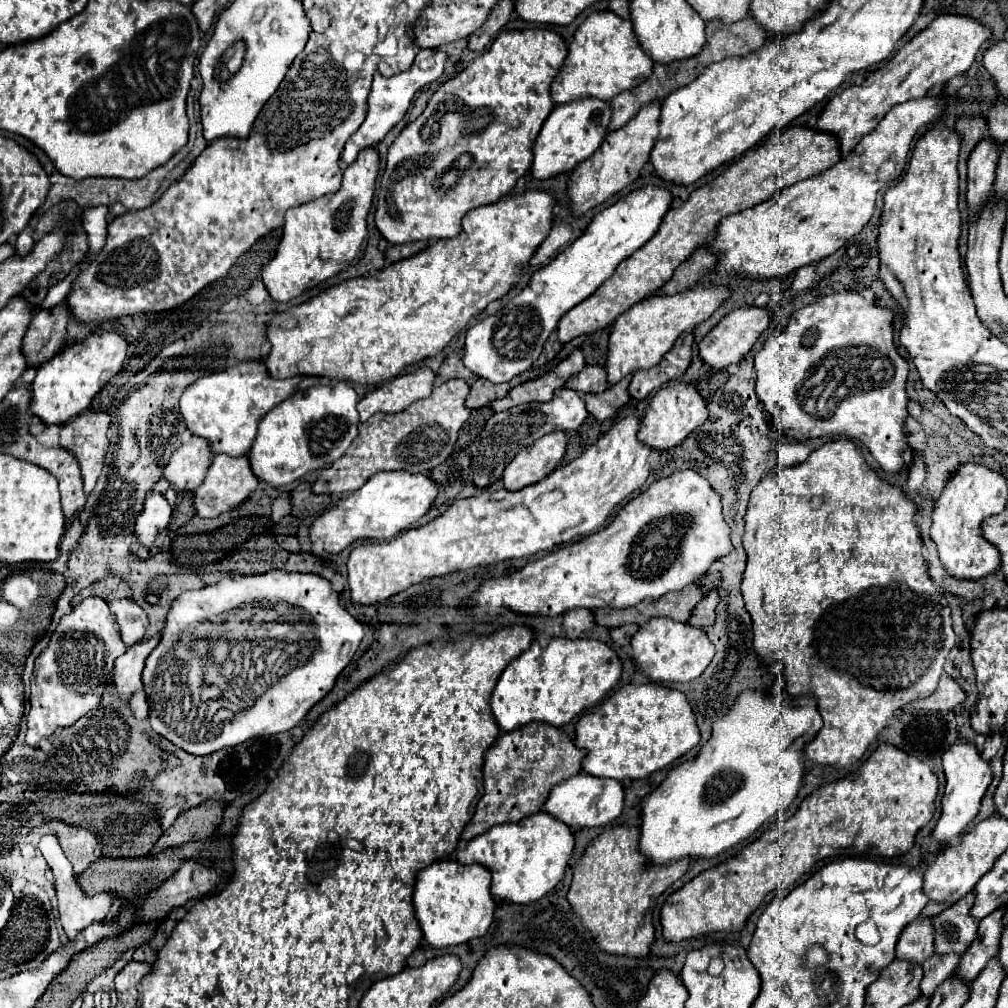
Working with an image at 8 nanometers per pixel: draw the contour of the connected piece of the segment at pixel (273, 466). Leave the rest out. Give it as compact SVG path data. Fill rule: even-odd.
M344 381L296 391L260 421L256 441L248 453L252 473L272 487L282 487L294 483L308 471L332 465L358 435L356 403L356 391Z

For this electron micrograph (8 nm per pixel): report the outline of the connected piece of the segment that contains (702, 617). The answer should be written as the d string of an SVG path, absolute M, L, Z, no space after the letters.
M710 591L710 593L696 605L696 609L692 611L688 623L690 623L690 625L696 625L696 627L702 627L702 629L712 627L712 625L714 625L714 619L716 619L716 613L714 613L716 605L718 605L718 591Z

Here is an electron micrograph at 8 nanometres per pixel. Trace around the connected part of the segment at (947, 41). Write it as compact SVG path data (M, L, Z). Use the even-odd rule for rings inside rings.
M940 15L924 31L920 31L910 43L906 43L884 67L876 69L862 85L844 89L838 95L834 95L826 103L816 123L816 129L838 137L840 153L842 157L846 157L848 153L852 153L858 141L884 119L884 115L892 107L906 103L910 99L920 99L934 85L944 85L952 77L966 73L978 49L986 39L990 39L990 35L992 35L990 29L986 29L984 25L980 25L970 17Z

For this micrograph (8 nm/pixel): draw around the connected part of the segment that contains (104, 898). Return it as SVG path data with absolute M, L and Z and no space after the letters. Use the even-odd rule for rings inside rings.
M46 835L46 837L42 837L42 841L40 841L40 851L42 851L44 859L48 861L52 873L54 873L54 879L56 879L56 897L58 897L58 911L60 911L60 923L62 923L64 933L66 933L66 937L68 937L70 941L72 941L82 929L86 929L88 925L114 919L114 913L118 913L118 909L120 909L120 907L118 907L120 901L116 901L116 897L108 895L108 893L100 893L100 895L94 895L94 897L86 897L86 895L82 893L82 889L76 885L76 875L72 873L72 865L70 865L70 861L66 859L66 855L62 853L56 835Z

